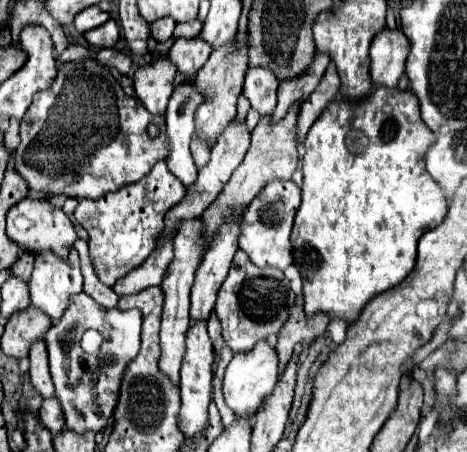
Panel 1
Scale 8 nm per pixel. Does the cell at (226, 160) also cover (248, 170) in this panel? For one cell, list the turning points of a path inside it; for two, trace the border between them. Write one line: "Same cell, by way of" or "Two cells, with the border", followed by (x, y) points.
Two cells, with the border (206, 211), (223, 192), (227, 183), (231, 180), (235, 169), (239, 167), (241, 161), (245, 158), (245, 153), (247, 153), (250, 147), (251, 132)

